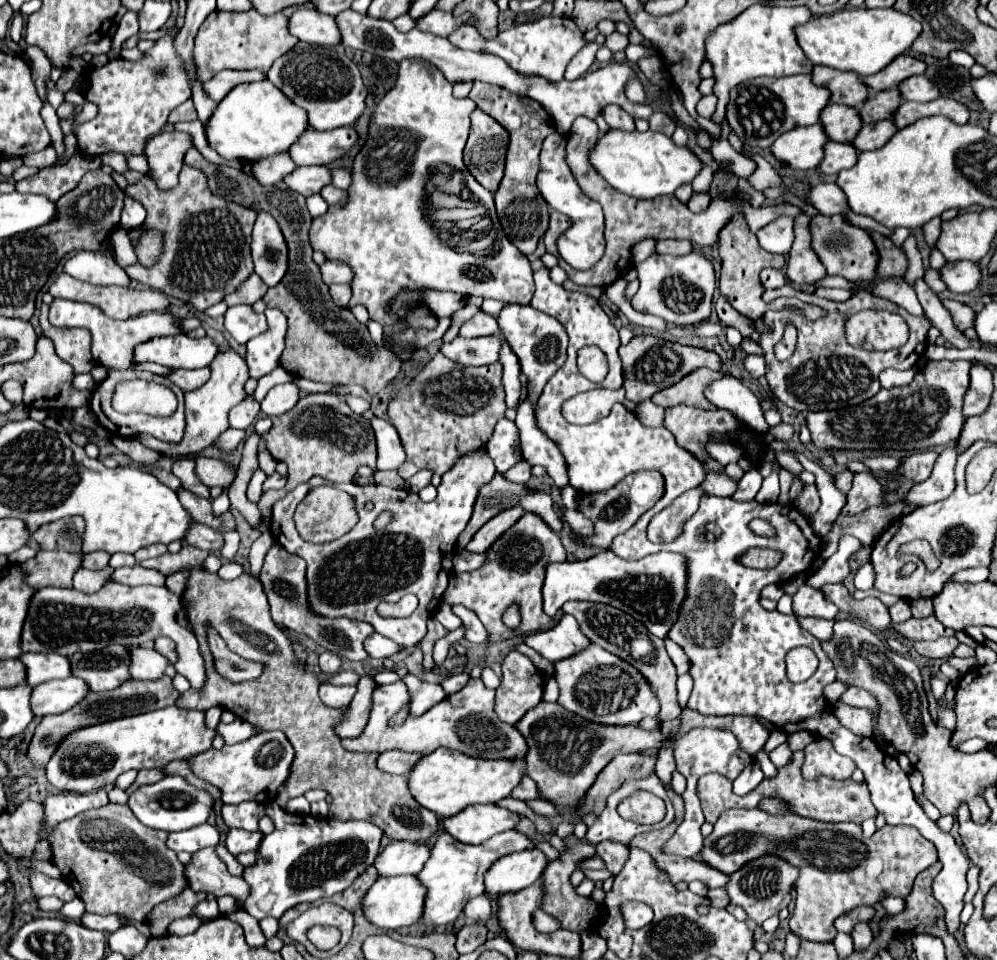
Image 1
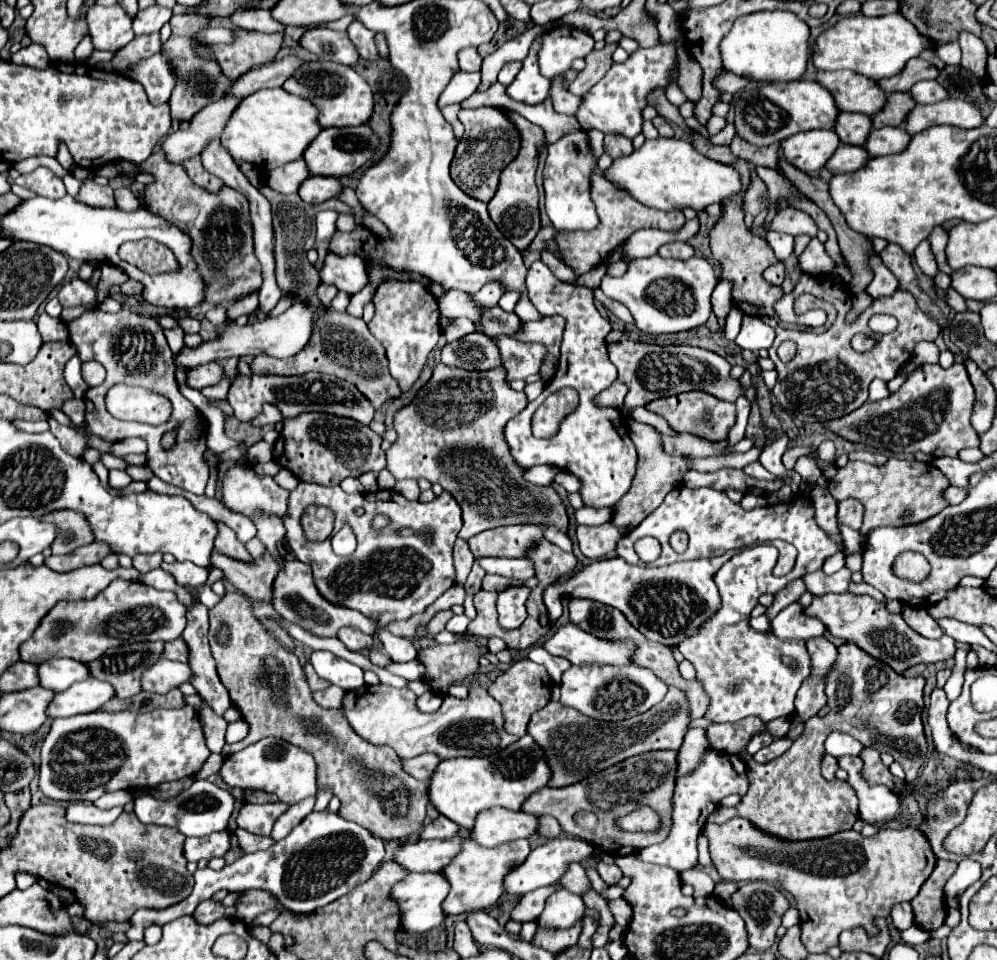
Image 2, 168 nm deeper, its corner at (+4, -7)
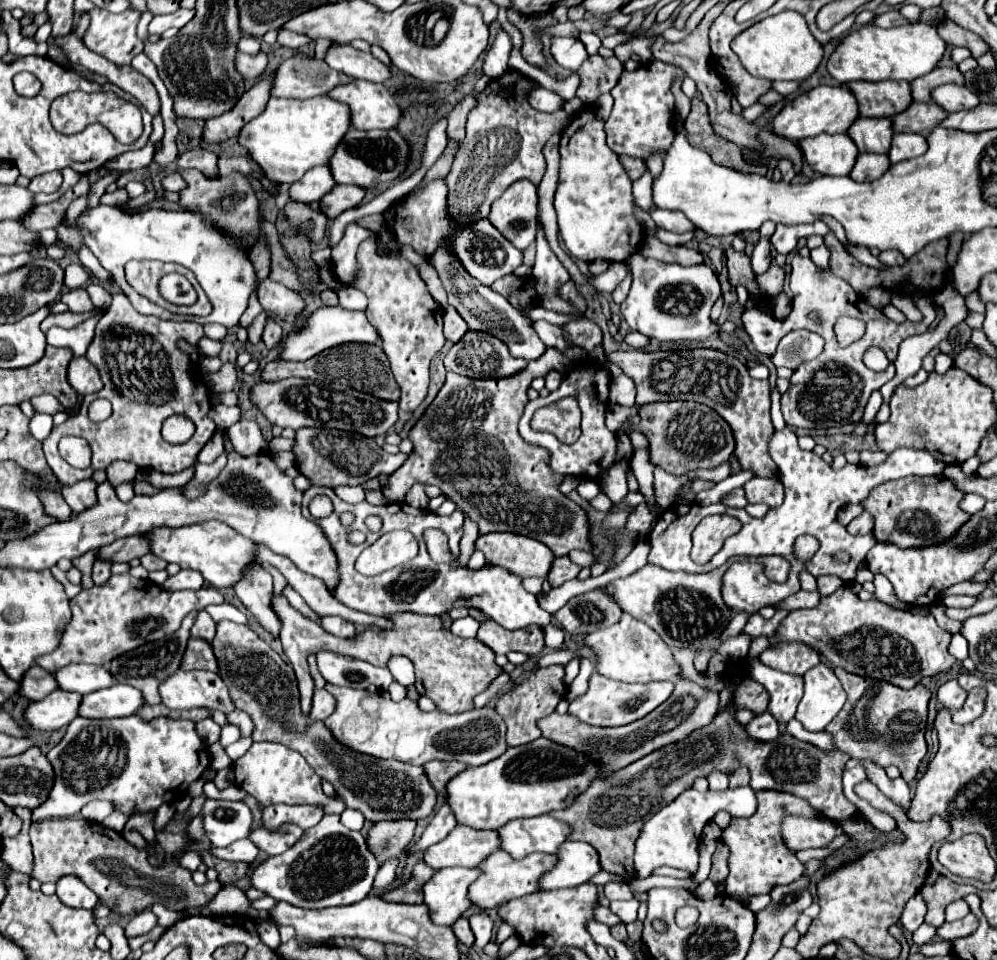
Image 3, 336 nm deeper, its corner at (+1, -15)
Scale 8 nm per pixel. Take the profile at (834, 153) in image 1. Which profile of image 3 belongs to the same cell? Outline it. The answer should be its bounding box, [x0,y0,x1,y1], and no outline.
[850,153,890,181]

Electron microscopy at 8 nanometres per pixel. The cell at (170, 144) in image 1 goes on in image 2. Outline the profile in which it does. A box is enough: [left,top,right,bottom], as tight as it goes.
[165,97,239,163]

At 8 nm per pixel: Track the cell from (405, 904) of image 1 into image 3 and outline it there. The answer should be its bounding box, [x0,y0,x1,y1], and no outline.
[422,867,478,927]

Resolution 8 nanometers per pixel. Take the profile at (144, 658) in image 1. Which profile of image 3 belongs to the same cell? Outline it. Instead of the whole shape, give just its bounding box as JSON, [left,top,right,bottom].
[160,671,234,713]

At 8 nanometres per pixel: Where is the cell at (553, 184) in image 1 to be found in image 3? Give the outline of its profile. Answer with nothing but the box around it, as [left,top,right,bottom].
[554,107,638,261]

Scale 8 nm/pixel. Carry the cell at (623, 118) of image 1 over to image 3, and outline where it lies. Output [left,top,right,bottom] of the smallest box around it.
[620,155,646,181]

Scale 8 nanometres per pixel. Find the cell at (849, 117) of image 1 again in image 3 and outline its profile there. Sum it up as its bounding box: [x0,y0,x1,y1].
[848,117,892,153]

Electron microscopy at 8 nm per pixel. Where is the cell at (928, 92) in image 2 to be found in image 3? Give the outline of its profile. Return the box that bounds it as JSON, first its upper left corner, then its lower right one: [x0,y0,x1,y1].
[932,85,980,113]

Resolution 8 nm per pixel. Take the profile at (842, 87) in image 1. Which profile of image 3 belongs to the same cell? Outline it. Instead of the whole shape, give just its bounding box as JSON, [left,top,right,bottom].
[846,81,910,117]

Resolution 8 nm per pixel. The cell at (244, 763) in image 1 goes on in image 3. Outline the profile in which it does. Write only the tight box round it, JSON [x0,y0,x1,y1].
[234,743,344,813]

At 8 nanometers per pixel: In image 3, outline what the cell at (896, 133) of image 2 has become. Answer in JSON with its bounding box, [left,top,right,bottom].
[890,133,928,163]

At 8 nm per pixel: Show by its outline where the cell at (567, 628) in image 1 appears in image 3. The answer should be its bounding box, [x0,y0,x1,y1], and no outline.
[584,615,678,683]

